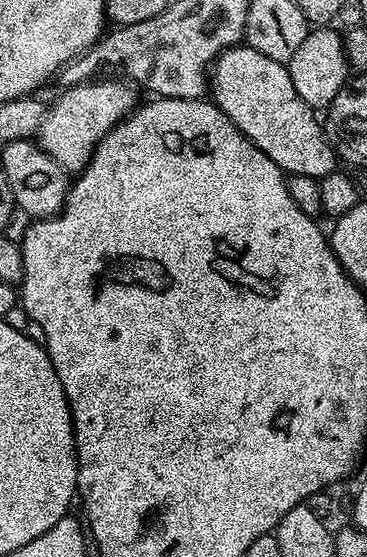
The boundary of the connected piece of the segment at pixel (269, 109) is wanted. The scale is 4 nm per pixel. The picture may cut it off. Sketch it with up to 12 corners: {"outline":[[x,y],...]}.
{"outline":[[246,44],[209,94],[284,174],[322,180],[337,155],[284,63]]}

